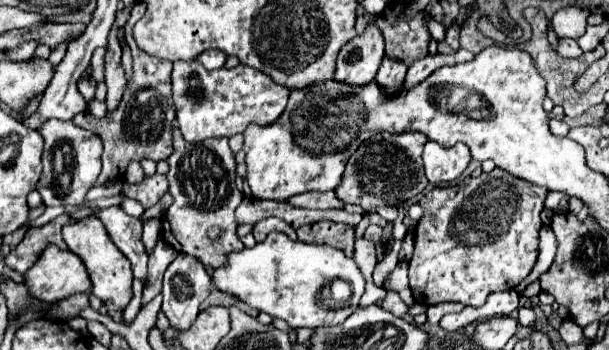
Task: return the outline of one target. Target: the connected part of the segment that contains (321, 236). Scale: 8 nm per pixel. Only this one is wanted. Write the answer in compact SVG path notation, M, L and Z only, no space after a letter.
M318 221L312 225L304 225L296 229L298 239L304 243L328 243L336 249L342 249L348 257L354 253L354 229L342 223L332 221Z

